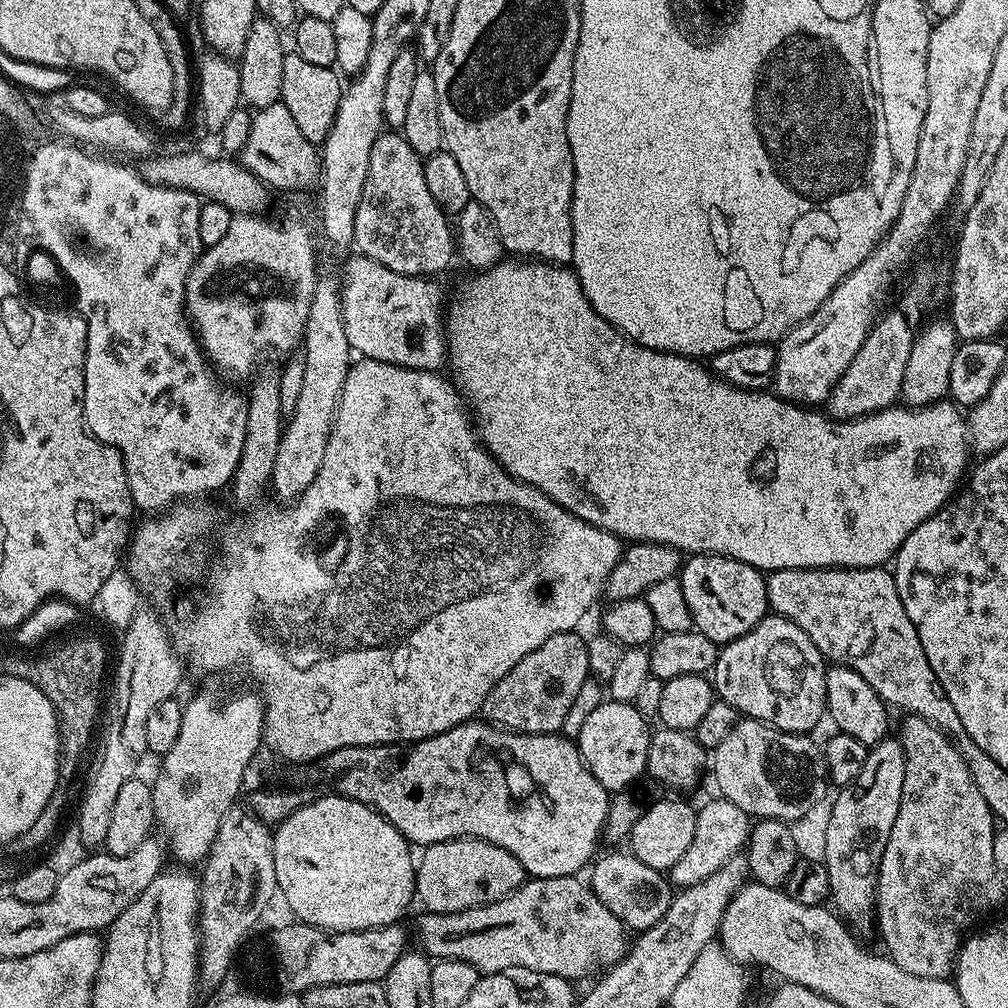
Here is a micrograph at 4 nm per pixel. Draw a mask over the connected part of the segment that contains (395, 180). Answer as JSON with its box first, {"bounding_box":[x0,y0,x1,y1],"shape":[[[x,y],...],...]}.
{"bounding_box":[354,131,454,277],"shape":[[[381,131],[380,137],[374,142],[374,148],[370,150],[370,168],[366,170],[362,200],[358,202],[357,213],[354,214],[354,244],[359,255],[374,258],[374,262],[382,262],[382,266],[407,276],[435,277],[435,272],[446,271],[448,263],[452,258],[454,260],[453,225],[438,202],[430,198],[422,157],[412,149],[410,142],[404,140],[399,131]]]}

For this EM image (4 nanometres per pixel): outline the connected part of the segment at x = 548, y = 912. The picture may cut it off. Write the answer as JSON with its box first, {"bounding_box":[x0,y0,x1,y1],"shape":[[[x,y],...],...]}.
{"bounding_box":[416,875,630,982],"shape":[[[579,875],[555,876],[554,878],[528,878],[519,888],[515,888],[506,898],[498,902],[490,902],[482,906],[474,906],[470,910],[462,910],[454,914],[438,914],[437,912],[425,911],[424,917],[416,924],[416,936],[420,939],[419,947],[423,949],[429,957],[436,960],[457,960],[458,962],[470,962],[481,974],[489,972],[512,972],[513,970],[523,970],[526,972],[541,972],[542,974],[554,974],[569,982],[577,982],[583,976],[588,976],[591,972],[599,973],[601,970],[612,968],[627,955],[630,949],[630,932],[625,924],[619,920],[599,901],[587,883],[580,881]]]}

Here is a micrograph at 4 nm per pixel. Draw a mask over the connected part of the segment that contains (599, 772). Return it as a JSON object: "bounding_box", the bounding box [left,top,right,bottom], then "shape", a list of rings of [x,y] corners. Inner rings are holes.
{"bounding_box":[578,699,652,793],"shape":[[[609,699],[593,710],[578,737],[580,756],[584,765],[598,778],[609,793],[623,792],[645,775],[648,747],[652,741],[649,721],[636,709],[635,703]],[[641,775],[641,776],[640,776]]]}

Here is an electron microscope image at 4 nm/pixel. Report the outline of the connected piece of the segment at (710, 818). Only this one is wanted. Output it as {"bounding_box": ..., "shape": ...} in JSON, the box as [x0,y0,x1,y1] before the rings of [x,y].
{"bounding_box":[670,797,750,887],"shape":[[[724,797],[709,802],[697,809],[694,837],[686,854],[670,869],[670,880],[677,887],[688,887],[705,881],[706,878],[720,870],[730,858],[739,855],[747,845],[750,831],[750,817],[740,807],[734,807],[732,800]]]}

